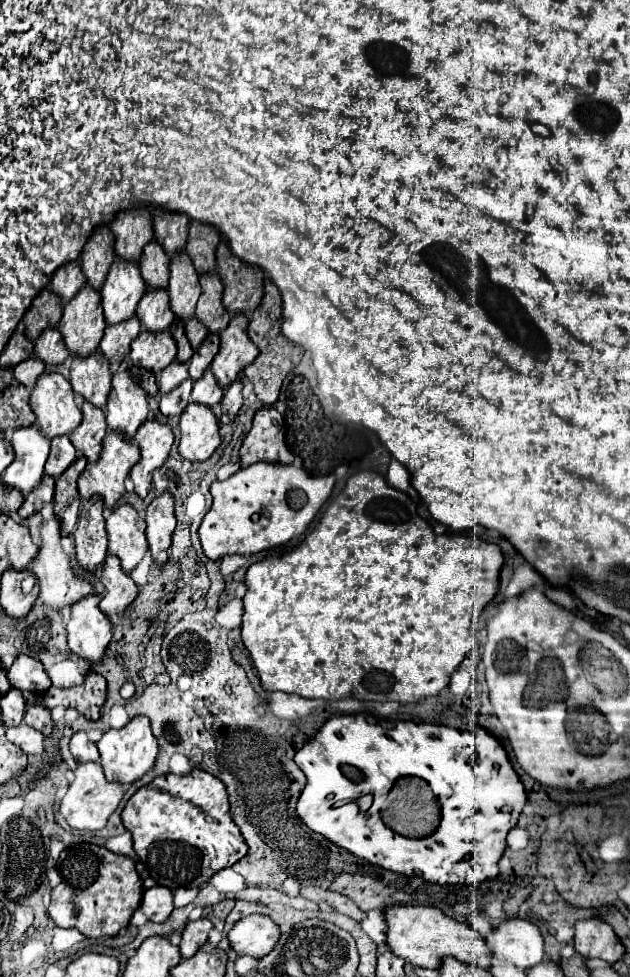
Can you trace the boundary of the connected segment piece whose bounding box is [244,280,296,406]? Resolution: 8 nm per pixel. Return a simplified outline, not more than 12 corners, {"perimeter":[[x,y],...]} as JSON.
{"perimeter":[[268,280],[248,324],[260,356],[244,368],[258,400],[272,406],[296,366],[280,334],[282,304]]}

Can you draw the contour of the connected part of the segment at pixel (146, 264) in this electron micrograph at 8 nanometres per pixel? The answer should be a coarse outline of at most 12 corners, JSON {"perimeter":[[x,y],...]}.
{"perimeter":[[152,240],[138,262],[148,288],[168,288],[170,258]]}

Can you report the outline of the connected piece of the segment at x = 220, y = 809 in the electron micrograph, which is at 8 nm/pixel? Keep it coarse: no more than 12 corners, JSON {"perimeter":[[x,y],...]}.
{"perimeter":[[194,768],[122,810],[144,872],[200,888],[248,854],[226,786]]}

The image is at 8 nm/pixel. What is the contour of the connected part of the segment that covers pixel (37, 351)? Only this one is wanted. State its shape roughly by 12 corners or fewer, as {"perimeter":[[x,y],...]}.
{"perimeter":[[56,328],[34,342],[34,356],[58,366],[68,358]]}

